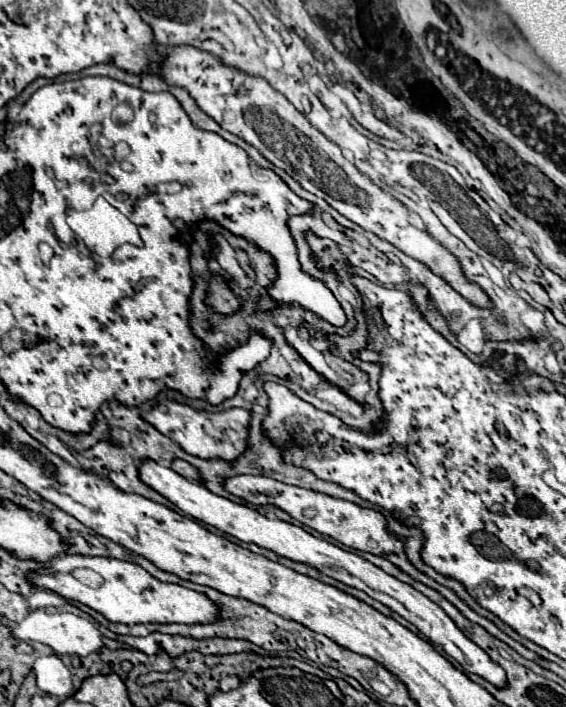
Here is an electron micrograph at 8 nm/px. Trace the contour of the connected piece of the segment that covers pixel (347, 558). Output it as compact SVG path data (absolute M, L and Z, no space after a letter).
M145 460L139 468L139 476L141 480L151 486L153 490L157 490L161 496L165 496L169 502L173 502L179 510L183 510L185 514L189 514L195 520L201 520L205 524L211 524L215 528L219 528L221 532L227 532L231 536L235 536L241 542L253 542L261 548L267 548L271 552L275 552L277 556L289 558L293 562L301 562L307 566L317 568L321 574L331 576L351 588L363 590L365 594L369 594L371 598L379 600L381 604L389 606L393 612L397 612L399 616L403 616L407 622L411 622L413 626L419 628L421 634L425 634L433 644L443 646L443 650L453 656L463 668L465 672L473 672L483 676L485 680L489 680L495 686L505 686L505 672L501 670L501 666L497 666L477 644L473 644L469 638L465 638L465 634L455 626L455 622L429 598L425 598L421 592L417 592L413 586L389 576L387 572L383 572L381 568L373 566L371 562L363 560L361 556L347 552L323 538L315 538L313 534L305 532L299 526L293 526L289 522L283 520L269 520L265 516L261 516L255 508L245 506L245 504L237 504L231 502L223 496L213 494L211 490L207 490L205 486L199 486L197 482L191 482L183 476L179 476L175 470L153 462L153 460Z

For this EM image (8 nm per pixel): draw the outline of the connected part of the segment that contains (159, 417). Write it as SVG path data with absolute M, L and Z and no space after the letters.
M165 400L165 402L159 402L151 412L147 412L145 420L151 422L161 434L177 442L187 454L203 460L221 458L225 462L233 462L249 448L251 412L243 408L229 408L223 412L199 412L191 406Z

